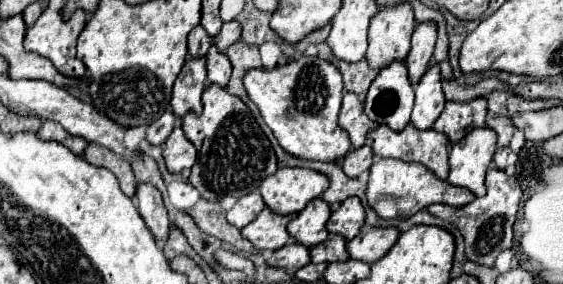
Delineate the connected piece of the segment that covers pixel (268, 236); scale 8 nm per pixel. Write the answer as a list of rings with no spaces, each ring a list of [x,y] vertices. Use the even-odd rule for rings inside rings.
[[[263,209],[253,223],[241,229],[241,235],[253,243],[257,251],[275,251],[281,249],[291,237],[287,233],[287,223],[295,215],[277,215],[269,209]]]

